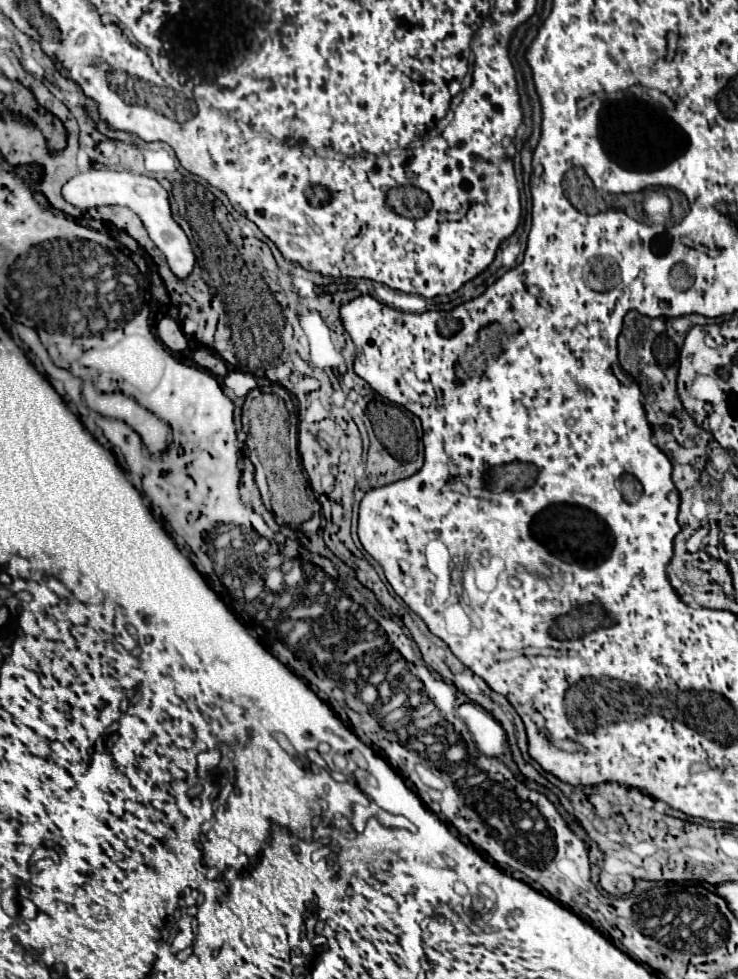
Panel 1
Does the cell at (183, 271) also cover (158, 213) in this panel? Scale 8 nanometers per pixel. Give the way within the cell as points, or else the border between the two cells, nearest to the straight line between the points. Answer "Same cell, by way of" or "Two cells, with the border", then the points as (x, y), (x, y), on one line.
Same cell, by way of (180, 242)

